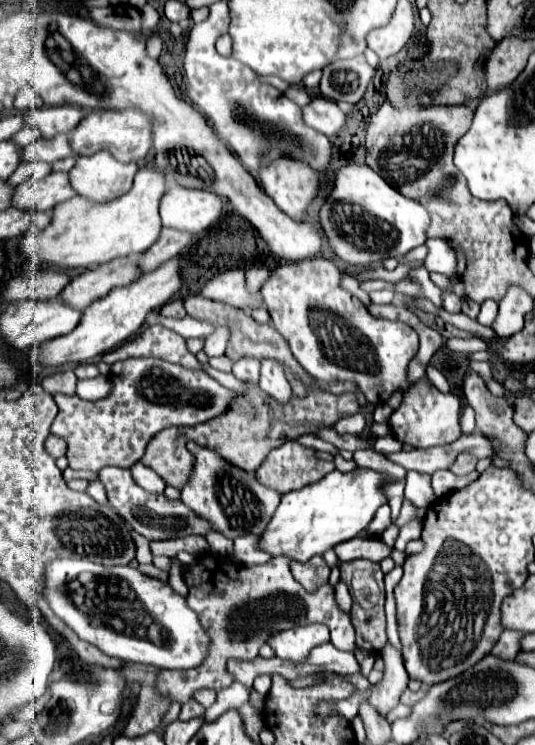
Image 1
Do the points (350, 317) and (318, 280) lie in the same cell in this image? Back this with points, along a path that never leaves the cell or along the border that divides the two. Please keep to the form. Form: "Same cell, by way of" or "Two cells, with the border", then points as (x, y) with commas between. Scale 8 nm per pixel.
Same cell, by way of (337, 297)

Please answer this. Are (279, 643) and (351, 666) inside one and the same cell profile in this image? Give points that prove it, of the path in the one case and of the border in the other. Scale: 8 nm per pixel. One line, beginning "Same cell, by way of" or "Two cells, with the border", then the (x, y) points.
Two cells, with the border (298, 668), (300, 664), (306, 662), (308, 654), (311, 654), (311, 651), (316, 646), (330, 642)

